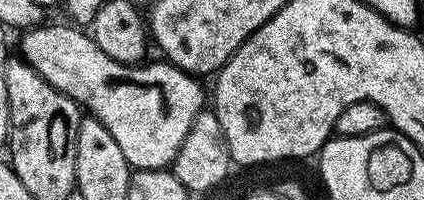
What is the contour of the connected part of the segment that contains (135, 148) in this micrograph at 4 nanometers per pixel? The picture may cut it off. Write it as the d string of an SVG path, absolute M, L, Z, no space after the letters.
M63 23L22 32L18 54L53 89L65 93L113 133L132 169L170 168L181 141L185 141L185 133L189 133L193 121L205 109L203 87L199 84L202 82L166 61L146 65L113 61L113 57L101 53L86 30Z

